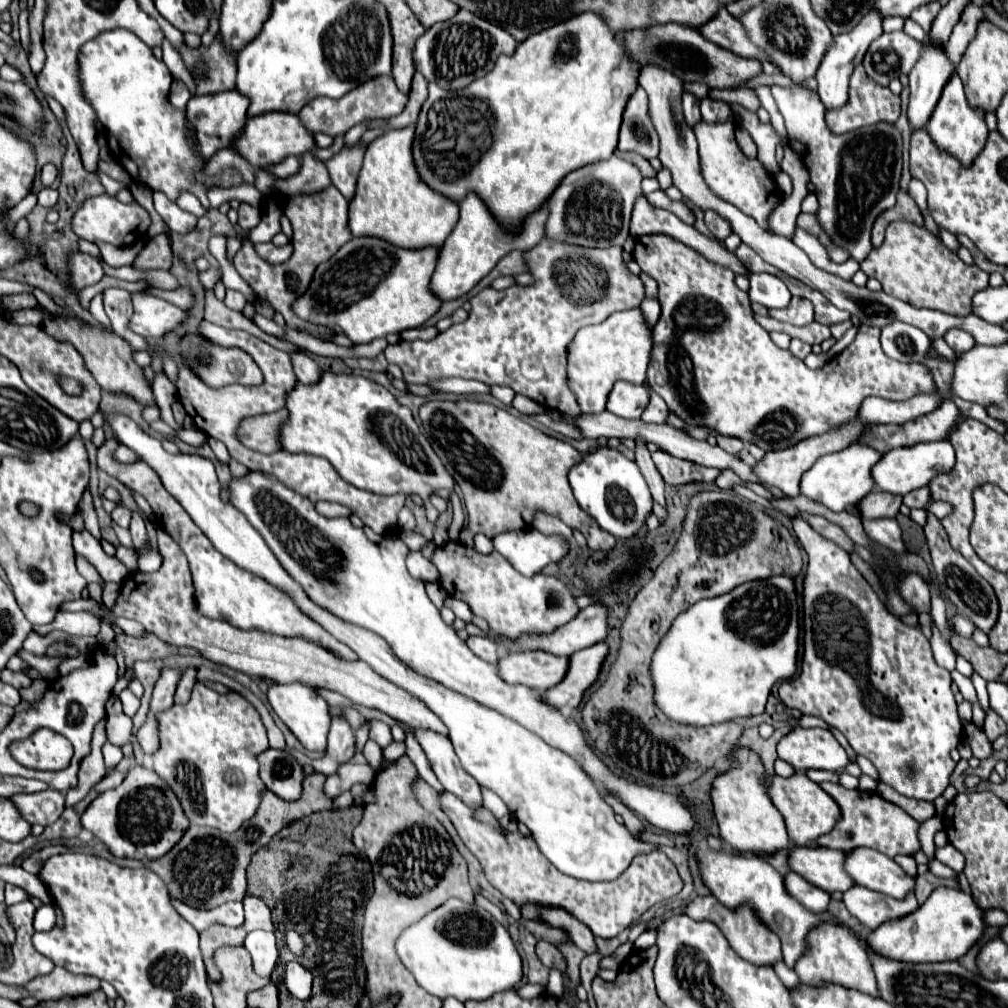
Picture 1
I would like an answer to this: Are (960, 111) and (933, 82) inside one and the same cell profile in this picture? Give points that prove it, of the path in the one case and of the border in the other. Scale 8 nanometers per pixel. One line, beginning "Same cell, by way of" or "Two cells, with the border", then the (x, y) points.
Two cells, with the border (924, 130), (941, 98), (943, 87), (952, 77), (952, 74), (956, 72)

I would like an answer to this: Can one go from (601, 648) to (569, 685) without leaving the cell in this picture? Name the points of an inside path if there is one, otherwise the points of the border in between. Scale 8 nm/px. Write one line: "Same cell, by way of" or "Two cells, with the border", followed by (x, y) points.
Same cell, by way of (586, 668)

